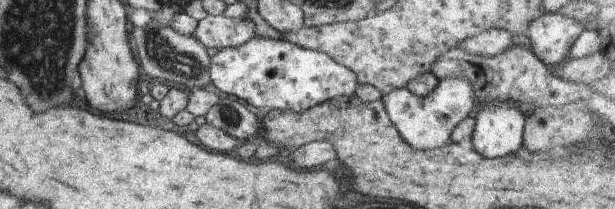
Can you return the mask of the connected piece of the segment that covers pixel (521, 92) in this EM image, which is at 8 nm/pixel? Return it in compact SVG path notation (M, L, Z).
M522 45L506 47L491 57L475 55L462 49L450 49L434 61L431 73L438 81L458 78L469 83L476 107L507 100L528 102L538 107L562 106L591 94L588 83L575 83L553 75L550 68L546 68Z

